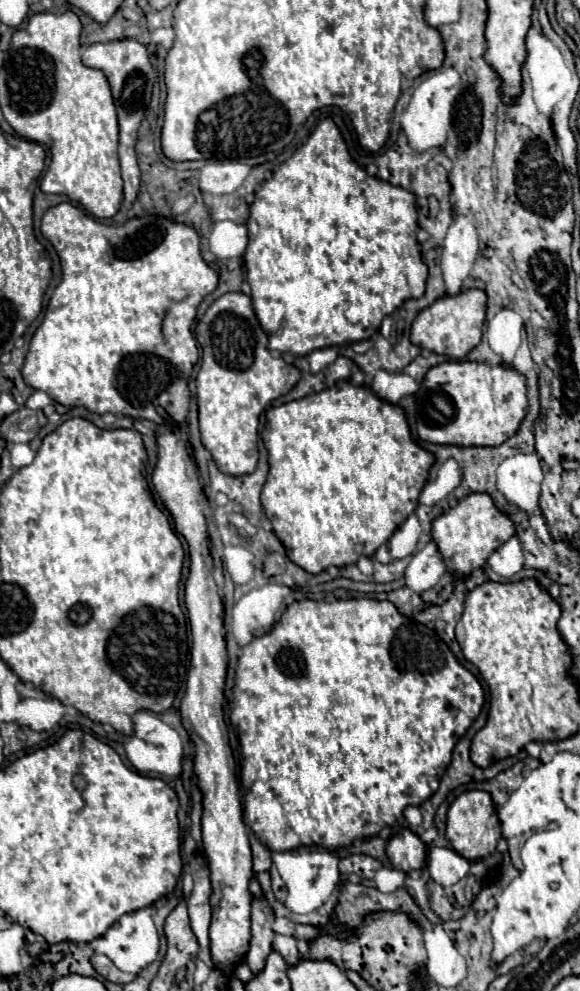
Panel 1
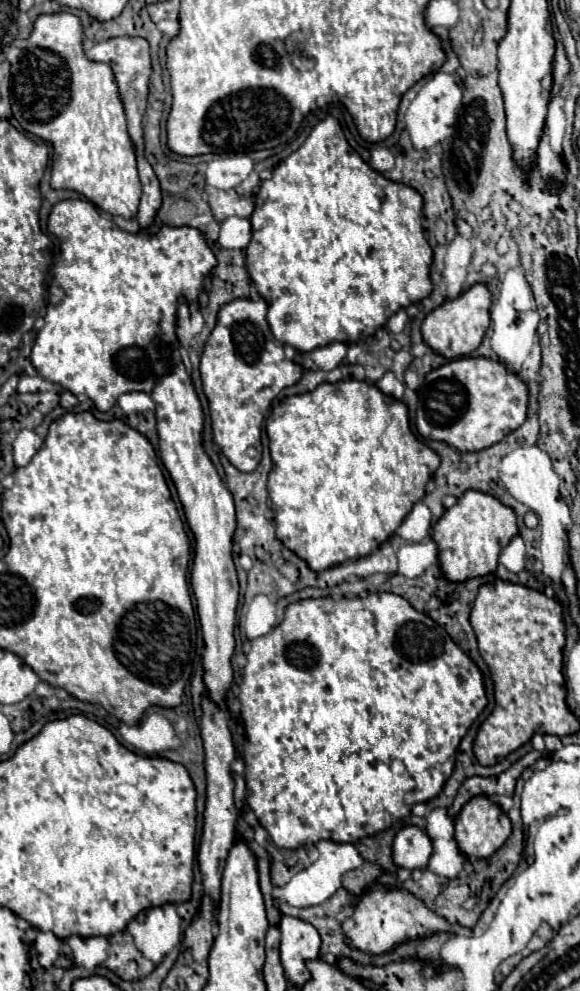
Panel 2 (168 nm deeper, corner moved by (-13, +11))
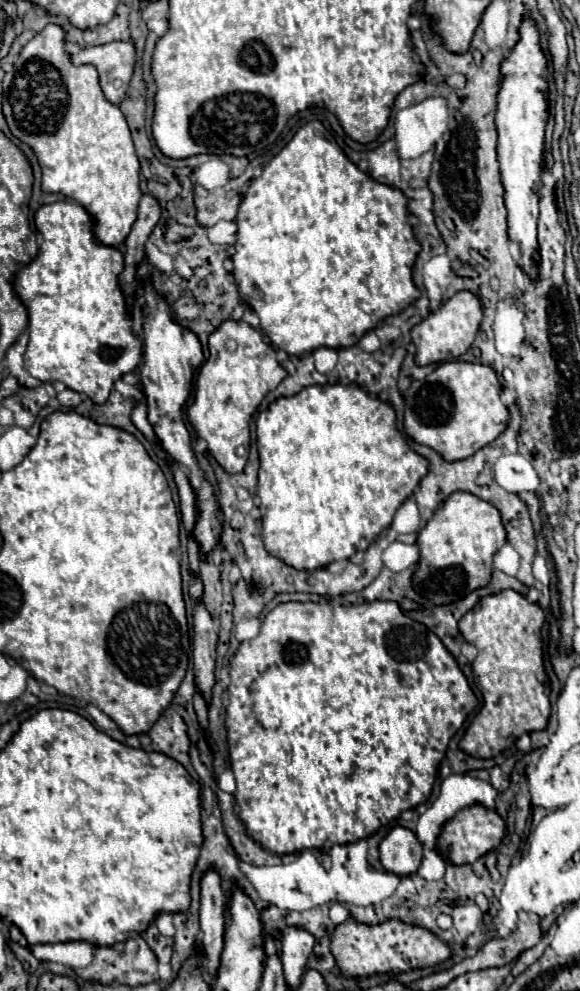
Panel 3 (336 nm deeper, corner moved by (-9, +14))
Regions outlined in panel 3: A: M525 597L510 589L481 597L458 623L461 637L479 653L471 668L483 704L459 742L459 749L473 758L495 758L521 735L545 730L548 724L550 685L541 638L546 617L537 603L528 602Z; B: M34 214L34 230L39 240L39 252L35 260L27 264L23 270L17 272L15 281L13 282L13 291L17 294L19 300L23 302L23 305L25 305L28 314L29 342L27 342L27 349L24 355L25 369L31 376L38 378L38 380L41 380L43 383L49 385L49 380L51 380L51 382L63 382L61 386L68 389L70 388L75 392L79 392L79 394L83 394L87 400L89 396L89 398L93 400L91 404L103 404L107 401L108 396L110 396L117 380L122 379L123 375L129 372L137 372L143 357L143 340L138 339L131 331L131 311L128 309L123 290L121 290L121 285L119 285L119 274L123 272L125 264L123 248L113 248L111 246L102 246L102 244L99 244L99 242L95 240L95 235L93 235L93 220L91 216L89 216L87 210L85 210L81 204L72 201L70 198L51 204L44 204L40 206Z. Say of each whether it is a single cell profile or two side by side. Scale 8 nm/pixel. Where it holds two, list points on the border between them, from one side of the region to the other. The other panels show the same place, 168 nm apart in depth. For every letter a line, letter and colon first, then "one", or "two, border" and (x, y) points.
A: one
B: one

